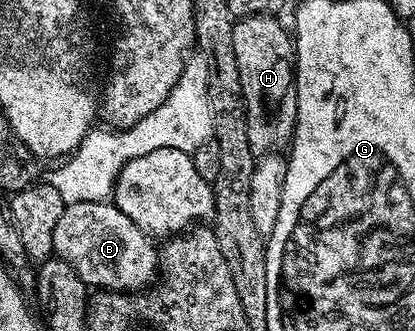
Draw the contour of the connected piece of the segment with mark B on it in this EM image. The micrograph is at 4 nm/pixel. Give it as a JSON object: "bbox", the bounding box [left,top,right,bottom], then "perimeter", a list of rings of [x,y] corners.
{"bbox":[53,201,159,291],"perimeter":[[[83,201],[68,204],[63,217],[59,217],[55,224],[53,255],[67,261],[67,265],[71,265],[75,273],[79,273],[86,288],[103,291],[144,291],[159,275],[159,251],[149,243],[152,243],[150,236],[144,235],[139,225],[135,225],[135,221],[131,221],[131,217],[127,217],[127,213],[123,213],[116,203]]]}

